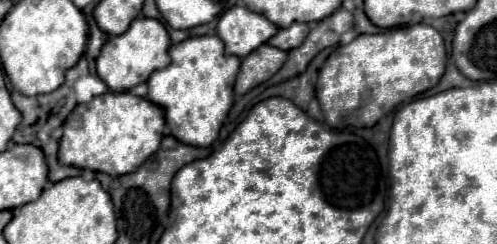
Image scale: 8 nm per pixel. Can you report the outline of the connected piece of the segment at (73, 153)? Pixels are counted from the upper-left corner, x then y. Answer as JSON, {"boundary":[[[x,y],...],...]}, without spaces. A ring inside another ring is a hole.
{"boundary":[[[107,91],[89,103],[77,105],[63,123],[58,160],[63,165],[91,169],[107,175],[127,175],[137,171],[157,151],[165,131],[165,111],[145,97],[129,91]]]}

